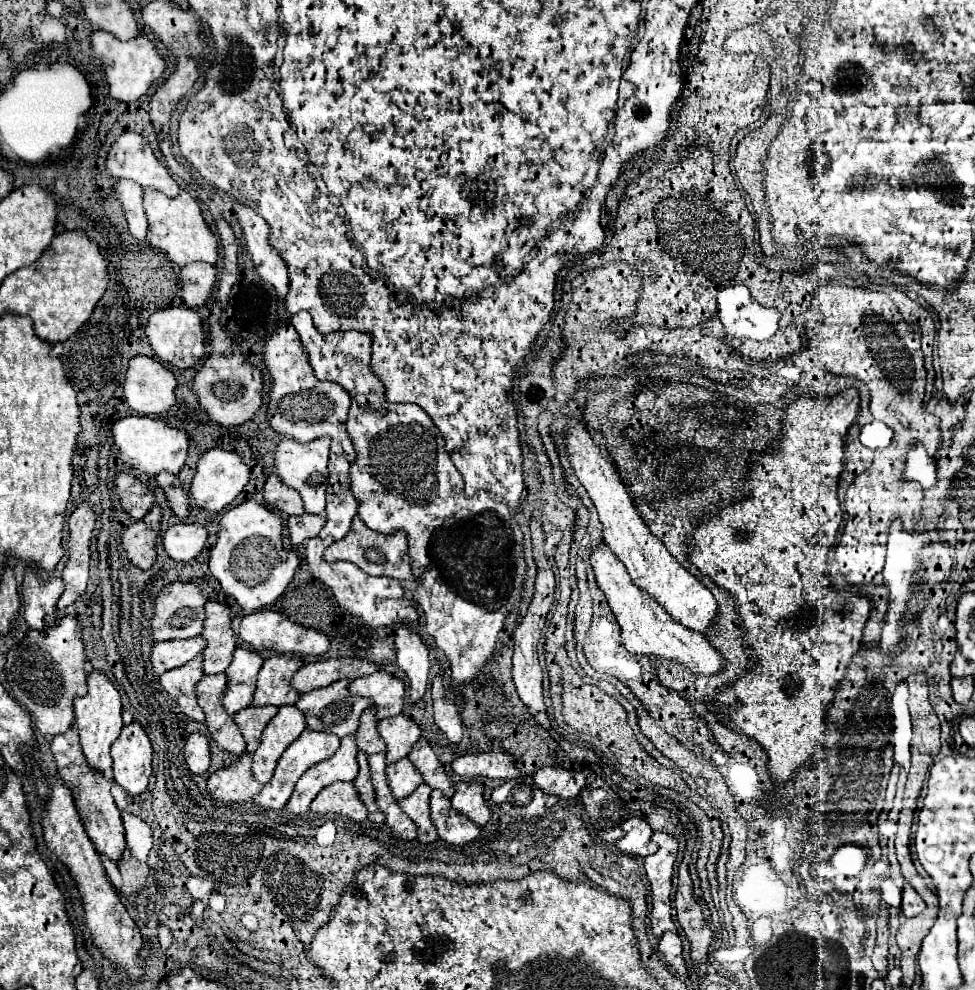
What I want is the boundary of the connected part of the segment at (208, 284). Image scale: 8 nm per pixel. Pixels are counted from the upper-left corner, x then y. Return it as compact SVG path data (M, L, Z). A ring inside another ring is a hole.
M192 262L180 270L180 278L184 282L182 300L188 308L194 308L194 306L202 306L208 300L212 286L216 282L216 270L212 264Z

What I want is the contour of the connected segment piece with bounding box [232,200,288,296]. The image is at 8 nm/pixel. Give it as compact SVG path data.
M234 200L232 210L242 226L246 250L250 254L250 260L256 272L276 288L278 296L286 296L288 294L288 270L284 266L284 260L280 260L280 256L274 254L272 248L268 246L268 232L270 232L268 224L256 212L252 212L252 208L248 208L246 204L240 204L238 200Z

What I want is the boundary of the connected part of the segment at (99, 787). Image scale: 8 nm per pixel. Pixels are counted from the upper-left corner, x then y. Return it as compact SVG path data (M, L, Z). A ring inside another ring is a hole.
M70 728L68 732L54 736L50 748L52 748L52 754L56 758L58 774L62 776L64 786L72 790L76 810L80 814L84 830L86 830L88 838L92 840L96 852L100 856L106 856L112 862L122 860L122 852L126 850L126 838L124 838L124 826L122 826L122 820L120 820L120 812L118 812L114 798L110 794L110 782L100 772L92 772L88 768L84 754L82 754L82 748L78 744L76 728Z

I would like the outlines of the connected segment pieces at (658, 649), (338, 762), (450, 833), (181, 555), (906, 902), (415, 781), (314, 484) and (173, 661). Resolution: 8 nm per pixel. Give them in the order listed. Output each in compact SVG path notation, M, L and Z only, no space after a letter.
M600 544L592 552L592 568L596 574L596 582L600 590L604 592L620 628L622 628L622 640L628 652L632 654L644 654L644 656L656 656L664 660L674 660L682 666L686 666L696 676L708 676L708 674L720 674L724 670L726 660L722 654L708 644L708 640L678 622L674 622L644 590L640 590L636 584L632 584L624 564L606 548L606 544Z
M344 736L340 748L324 762L312 766L308 772L304 772L304 776L298 780L294 792L292 792L292 800L288 800L286 810L290 814L304 814L308 812L310 802L316 798L316 794L326 788L328 784L334 782L352 782L356 778L358 772L358 764L356 764L356 744L354 744L354 736Z
M432 790L430 794L430 820L438 832L438 838L452 846L464 846L480 834L476 824L452 810L450 800L444 798L440 790Z
M174 524L164 532L162 546L166 554L176 562L188 562L204 548L208 532L198 524Z
M906 882L904 888L902 888L902 904L900 904L900 908L902 908L902 912L904 912L908 918L918 916L918 914L926 908L924 900L920 898L920 894L918 894L908 882Z
M402 758L396 764L390 764L386 768L386 780L388 780L390 792L396 800L402 800L402 798L410 796L414 792L414 788L422 784L422 778L420 778L418 770L408 762L410 760Z
M282 438L274 454L274 466L280 480L300 494L300 498L304 500L304 512L308 514L324 514L324 508L326 508L324 492L328 482L328 470L326 470L328 452L330 452L330 438L316 438L308 444Z
M200 636L188 638L188 640L168 640L168 642L156 642L150 654L152 670L160 676L166 670L178 668L192 660L196 654L200 654L204 648L204 640Z

